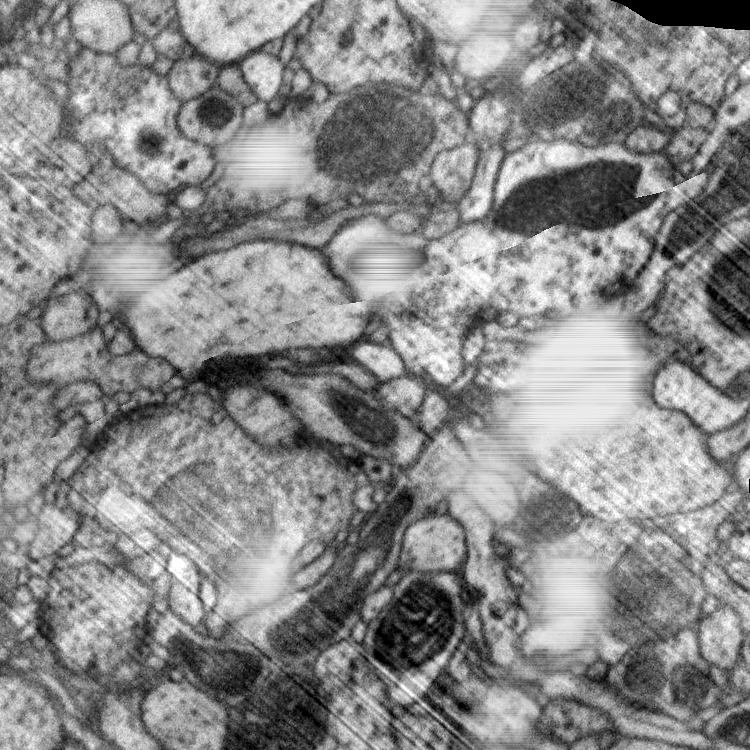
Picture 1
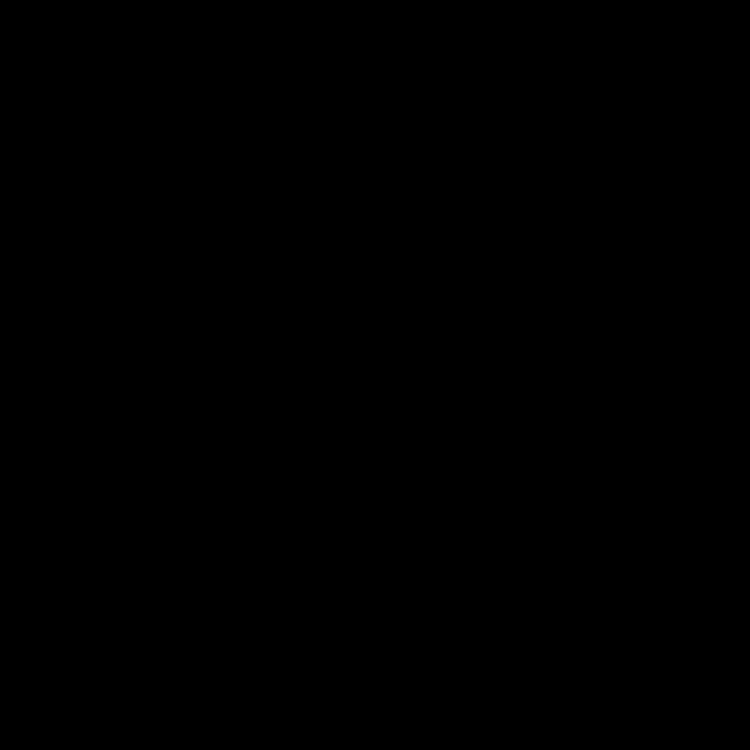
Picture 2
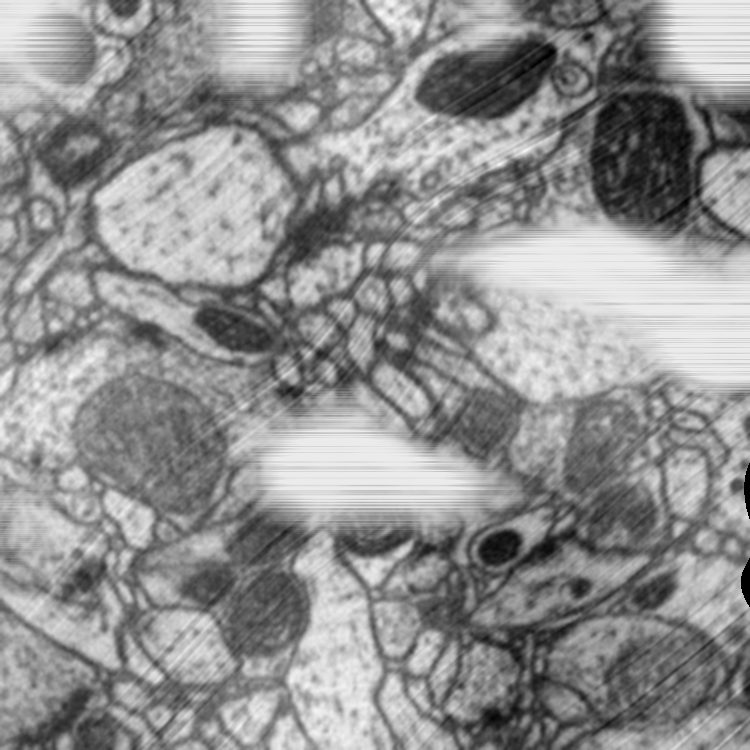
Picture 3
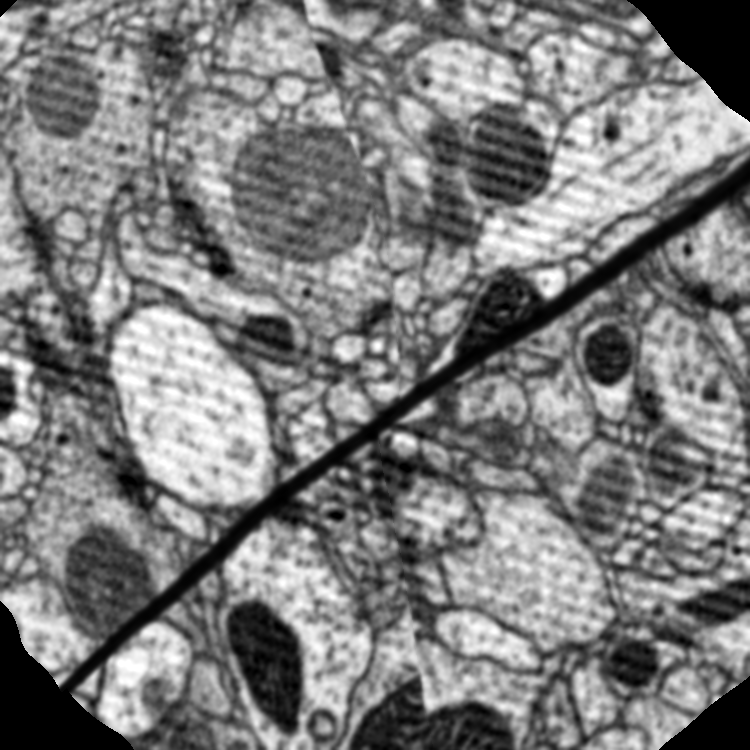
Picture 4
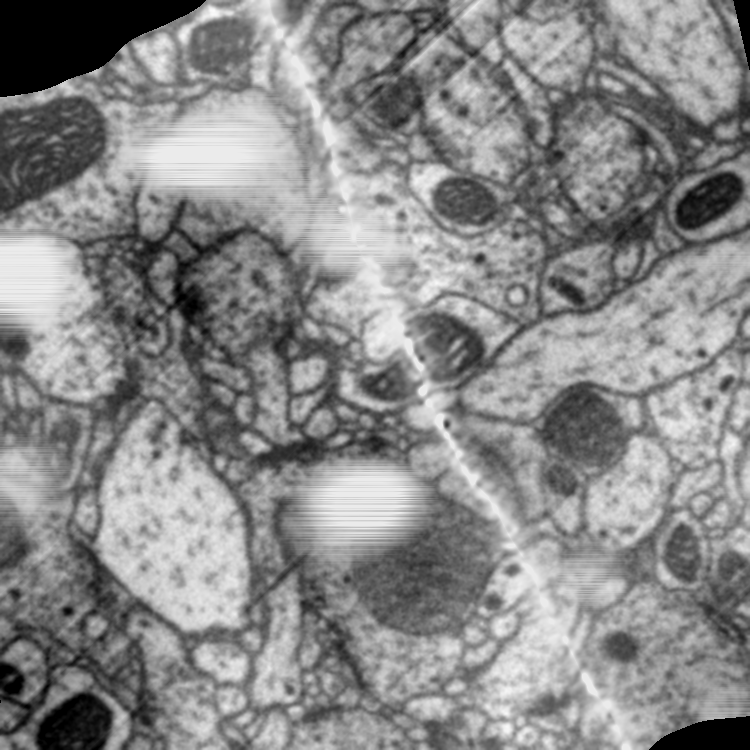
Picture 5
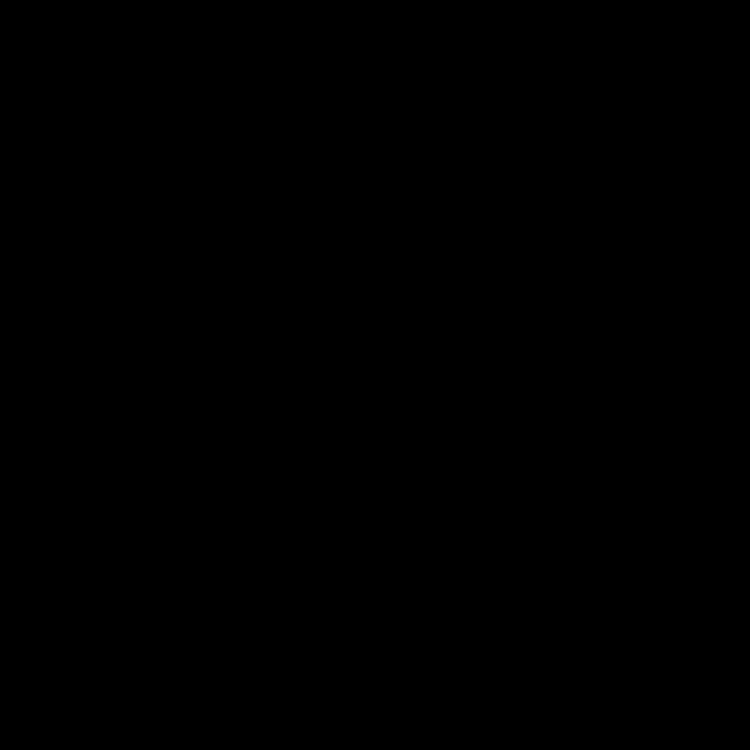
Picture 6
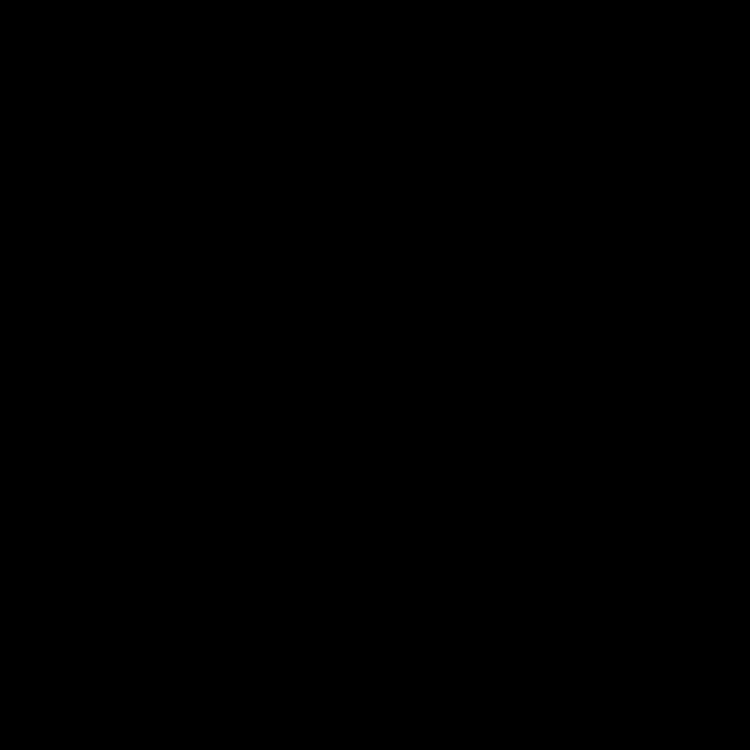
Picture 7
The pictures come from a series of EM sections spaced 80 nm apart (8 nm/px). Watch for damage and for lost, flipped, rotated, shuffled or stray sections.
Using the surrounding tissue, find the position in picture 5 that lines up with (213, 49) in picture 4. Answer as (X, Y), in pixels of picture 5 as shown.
(494, 712)

